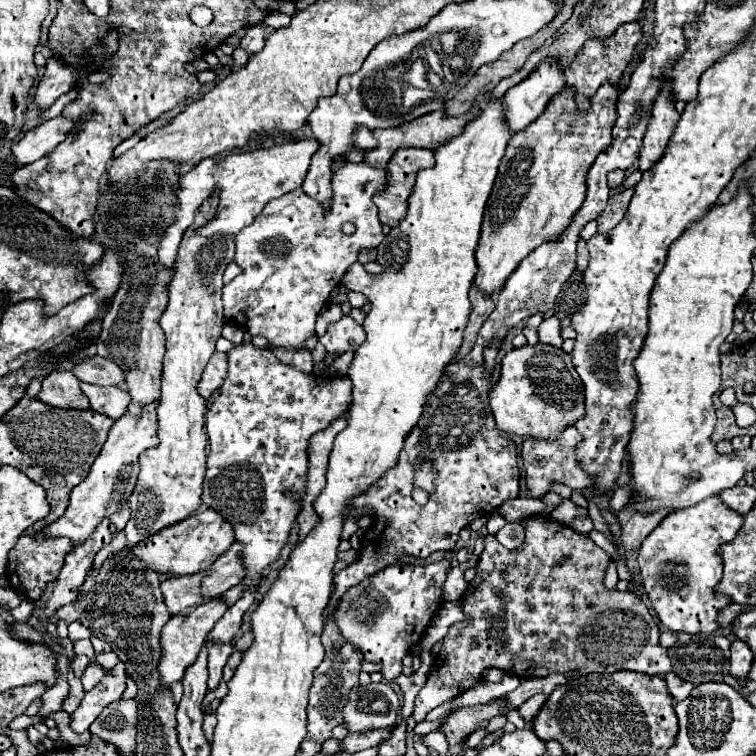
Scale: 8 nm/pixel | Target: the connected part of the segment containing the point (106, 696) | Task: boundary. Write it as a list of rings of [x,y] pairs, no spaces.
[[[120,661],[114,669],[112,675],[106,675],[92,691],[88,691],[80,703],[80,707],[70,715],[70,729],[74,733],[84,733],[88,731],[90,723],[102,713],[102,709],[120,699],[126,689],[126,673],[124,673],[124,663]]]

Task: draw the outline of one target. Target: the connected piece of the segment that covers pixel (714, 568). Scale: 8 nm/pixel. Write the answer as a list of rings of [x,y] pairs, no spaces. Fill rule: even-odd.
[[[712,497],[694,507],[672,511],[644,539],[638,551],[640,575],[652,607],[656,609],[666,629],[676,633],[712,633],[718,629],[716,613],[730,603],[730,599],[726,599],[724,595],[714,593],[714,587],[722,577],[718,547],[734,539],[740,527],[742,517],[730,511],[718,497]],[[678,565],[680,577],[672,573],[674,569],[678,569]],[[668,577],[674,577],[674,583],[668,581]]]

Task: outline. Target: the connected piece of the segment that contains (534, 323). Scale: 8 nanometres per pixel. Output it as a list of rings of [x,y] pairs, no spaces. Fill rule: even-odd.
[[[538,313],[538,315],[532,315],[528,319],[528,323],[524,325],[524,335],[526,335],[526,339],[528,339],[530,345],[536,345],[538,343],[538,325],[542,323],[542,319],[544,317]]]

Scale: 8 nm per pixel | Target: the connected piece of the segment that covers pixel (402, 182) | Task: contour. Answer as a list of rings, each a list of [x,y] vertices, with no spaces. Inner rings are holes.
[[[402,147],[386,165],[386,185],[374,195],[374,203],[380,211],[380,221],[388,227],[396,227],[406,215],[406,199],[414,187],[416,173],[434,165],[430,149]]]

